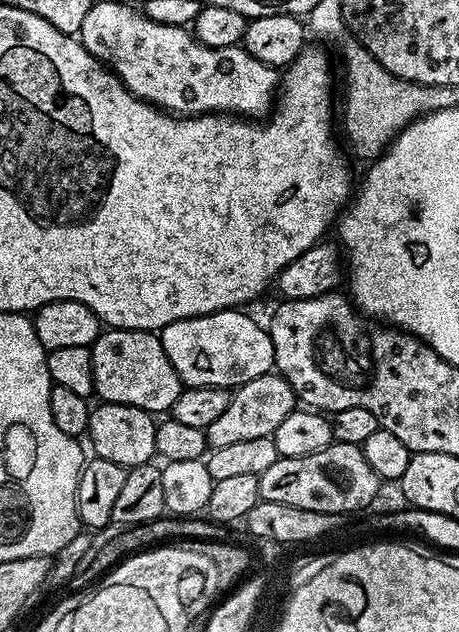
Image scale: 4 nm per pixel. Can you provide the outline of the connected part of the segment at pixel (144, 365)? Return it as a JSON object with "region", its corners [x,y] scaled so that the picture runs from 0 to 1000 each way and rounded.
{"region":[[[235,517],[196,546],[205,625],[229,639],[298,642],[331,655],[364,655],[403,612],[338,525]]]}

